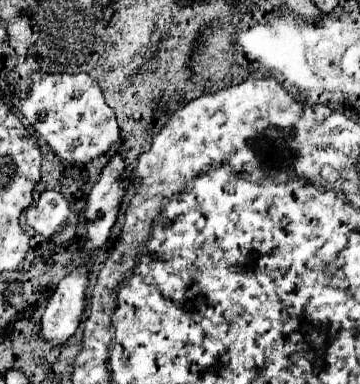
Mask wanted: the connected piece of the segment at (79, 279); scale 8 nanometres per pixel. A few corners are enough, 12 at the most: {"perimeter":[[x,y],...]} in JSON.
{"perimeter":[[89,268],[55,288],[39,338],[65,346],[85,308]]}

